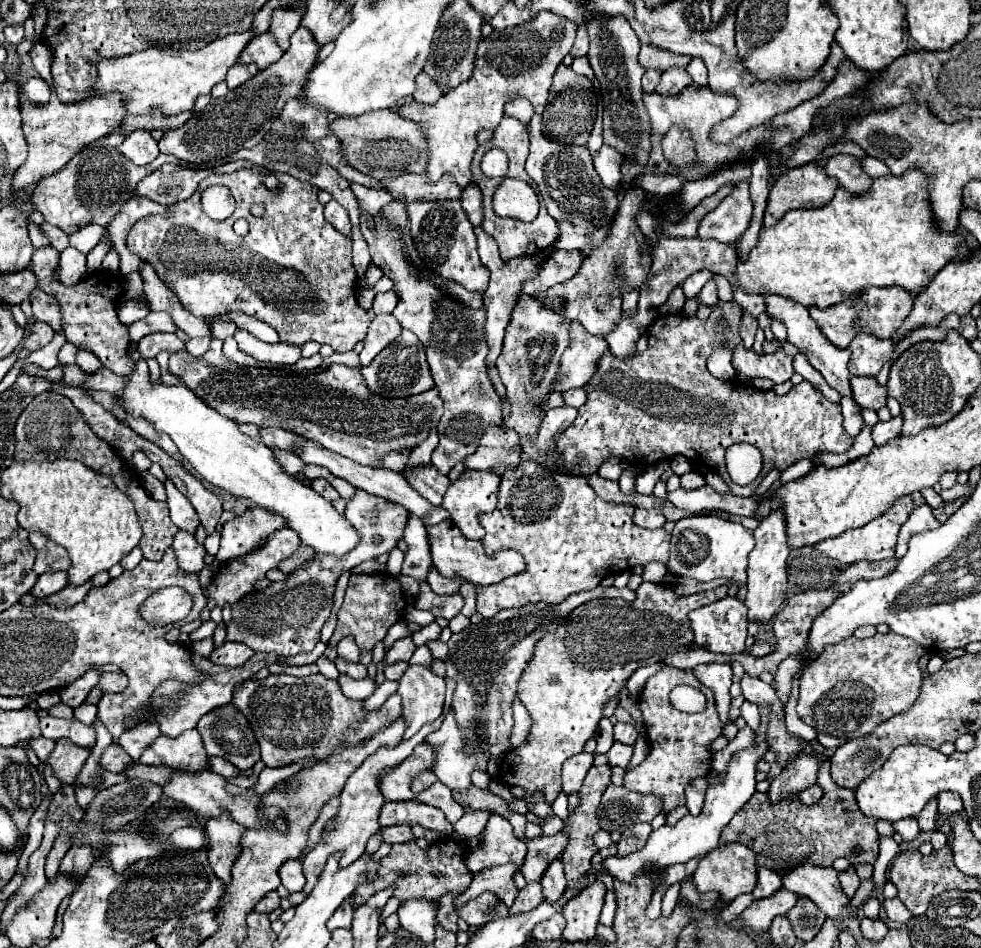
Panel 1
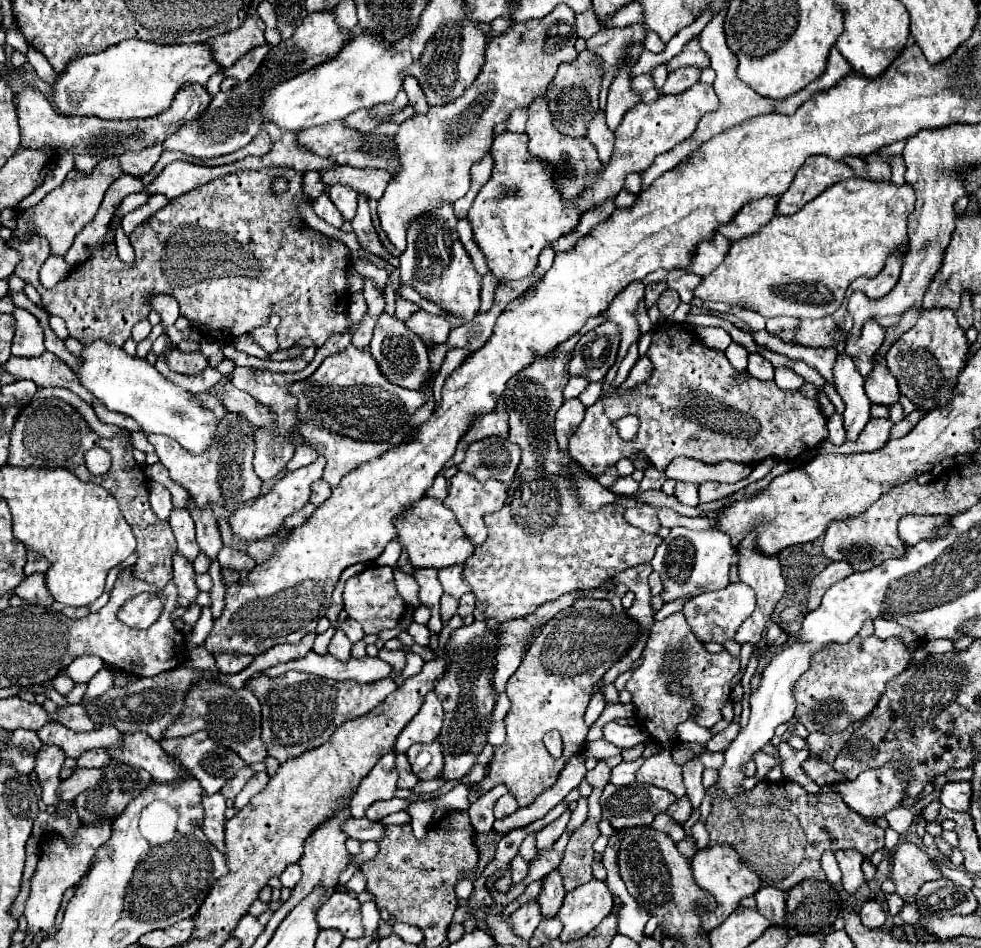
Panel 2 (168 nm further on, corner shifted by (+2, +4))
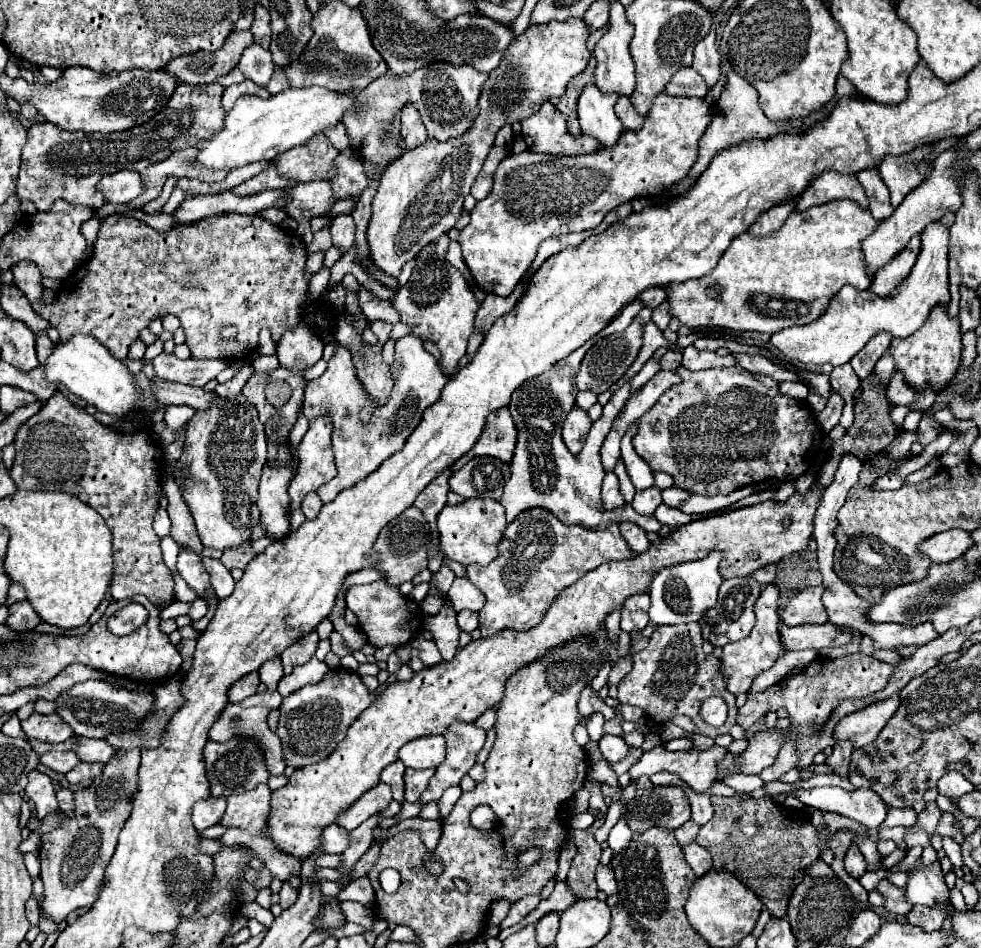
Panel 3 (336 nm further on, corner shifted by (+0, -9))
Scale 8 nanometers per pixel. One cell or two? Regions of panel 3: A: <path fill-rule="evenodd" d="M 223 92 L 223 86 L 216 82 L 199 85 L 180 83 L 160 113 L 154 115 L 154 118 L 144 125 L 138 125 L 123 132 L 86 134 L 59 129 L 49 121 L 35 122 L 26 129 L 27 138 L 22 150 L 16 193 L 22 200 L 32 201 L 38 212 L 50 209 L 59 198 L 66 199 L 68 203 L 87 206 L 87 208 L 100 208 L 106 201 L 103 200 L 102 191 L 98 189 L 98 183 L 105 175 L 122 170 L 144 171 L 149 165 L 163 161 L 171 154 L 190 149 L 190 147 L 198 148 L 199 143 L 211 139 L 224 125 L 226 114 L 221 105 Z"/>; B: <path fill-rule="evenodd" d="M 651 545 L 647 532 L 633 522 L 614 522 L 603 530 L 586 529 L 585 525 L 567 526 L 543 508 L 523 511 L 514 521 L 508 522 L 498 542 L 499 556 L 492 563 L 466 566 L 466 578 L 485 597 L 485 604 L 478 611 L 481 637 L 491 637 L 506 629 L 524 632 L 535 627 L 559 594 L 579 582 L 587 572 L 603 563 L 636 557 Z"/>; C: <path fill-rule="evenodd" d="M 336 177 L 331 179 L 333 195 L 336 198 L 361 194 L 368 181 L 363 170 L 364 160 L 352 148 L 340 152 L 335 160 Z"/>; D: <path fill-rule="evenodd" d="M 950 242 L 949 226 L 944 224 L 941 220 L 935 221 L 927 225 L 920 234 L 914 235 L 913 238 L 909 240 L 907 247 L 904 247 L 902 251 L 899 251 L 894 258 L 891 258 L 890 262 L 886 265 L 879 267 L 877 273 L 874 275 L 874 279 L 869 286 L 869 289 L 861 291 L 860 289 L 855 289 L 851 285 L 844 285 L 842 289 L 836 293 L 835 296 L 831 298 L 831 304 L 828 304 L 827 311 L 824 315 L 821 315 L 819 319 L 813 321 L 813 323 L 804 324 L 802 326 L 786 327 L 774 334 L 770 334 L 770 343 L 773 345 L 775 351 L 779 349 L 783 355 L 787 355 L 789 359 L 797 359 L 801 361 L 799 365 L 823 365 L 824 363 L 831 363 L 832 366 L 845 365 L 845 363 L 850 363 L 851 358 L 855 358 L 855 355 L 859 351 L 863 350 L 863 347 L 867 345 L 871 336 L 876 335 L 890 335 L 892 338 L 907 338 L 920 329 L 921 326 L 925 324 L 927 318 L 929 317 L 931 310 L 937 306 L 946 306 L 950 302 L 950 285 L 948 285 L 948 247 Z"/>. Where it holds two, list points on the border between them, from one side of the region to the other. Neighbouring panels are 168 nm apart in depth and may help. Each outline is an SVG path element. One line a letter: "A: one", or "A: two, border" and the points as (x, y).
A: one
B: two, border (619, 524), (620, 535), (638, 553)
C: one
D: two, border (920, 234), (920, 246), (916, 259), (903, 280), (884, 296), (879, 296), (868, 290)

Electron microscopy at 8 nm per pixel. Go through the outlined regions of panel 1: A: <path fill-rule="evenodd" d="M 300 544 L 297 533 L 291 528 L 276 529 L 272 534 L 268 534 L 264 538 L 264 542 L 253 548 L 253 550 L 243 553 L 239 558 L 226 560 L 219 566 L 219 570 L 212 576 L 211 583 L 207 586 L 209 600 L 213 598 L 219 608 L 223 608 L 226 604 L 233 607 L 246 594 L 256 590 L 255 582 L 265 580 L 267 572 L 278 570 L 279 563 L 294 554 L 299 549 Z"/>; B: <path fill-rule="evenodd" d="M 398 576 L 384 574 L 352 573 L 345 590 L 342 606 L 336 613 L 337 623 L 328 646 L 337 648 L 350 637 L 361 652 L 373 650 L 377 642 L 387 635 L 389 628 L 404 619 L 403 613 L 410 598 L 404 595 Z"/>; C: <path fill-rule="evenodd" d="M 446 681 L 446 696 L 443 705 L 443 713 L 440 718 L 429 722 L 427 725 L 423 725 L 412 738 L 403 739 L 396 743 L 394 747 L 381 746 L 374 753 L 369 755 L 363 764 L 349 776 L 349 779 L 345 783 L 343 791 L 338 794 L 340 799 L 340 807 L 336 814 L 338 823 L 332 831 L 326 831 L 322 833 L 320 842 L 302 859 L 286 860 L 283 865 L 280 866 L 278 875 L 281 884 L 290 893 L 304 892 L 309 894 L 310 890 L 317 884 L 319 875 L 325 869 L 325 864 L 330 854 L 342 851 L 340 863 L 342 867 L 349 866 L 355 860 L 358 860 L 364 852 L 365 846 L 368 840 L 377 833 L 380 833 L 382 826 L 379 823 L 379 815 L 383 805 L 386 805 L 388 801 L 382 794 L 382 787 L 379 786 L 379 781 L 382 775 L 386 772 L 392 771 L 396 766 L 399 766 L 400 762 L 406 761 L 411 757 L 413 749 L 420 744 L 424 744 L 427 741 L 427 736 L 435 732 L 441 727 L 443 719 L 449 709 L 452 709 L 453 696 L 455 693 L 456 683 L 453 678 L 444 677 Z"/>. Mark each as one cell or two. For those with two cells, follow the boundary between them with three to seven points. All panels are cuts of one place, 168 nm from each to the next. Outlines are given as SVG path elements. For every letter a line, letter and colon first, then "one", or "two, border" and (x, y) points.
A: one
B: one
C: two, border (300, 859), (305, 879), (302, 890)

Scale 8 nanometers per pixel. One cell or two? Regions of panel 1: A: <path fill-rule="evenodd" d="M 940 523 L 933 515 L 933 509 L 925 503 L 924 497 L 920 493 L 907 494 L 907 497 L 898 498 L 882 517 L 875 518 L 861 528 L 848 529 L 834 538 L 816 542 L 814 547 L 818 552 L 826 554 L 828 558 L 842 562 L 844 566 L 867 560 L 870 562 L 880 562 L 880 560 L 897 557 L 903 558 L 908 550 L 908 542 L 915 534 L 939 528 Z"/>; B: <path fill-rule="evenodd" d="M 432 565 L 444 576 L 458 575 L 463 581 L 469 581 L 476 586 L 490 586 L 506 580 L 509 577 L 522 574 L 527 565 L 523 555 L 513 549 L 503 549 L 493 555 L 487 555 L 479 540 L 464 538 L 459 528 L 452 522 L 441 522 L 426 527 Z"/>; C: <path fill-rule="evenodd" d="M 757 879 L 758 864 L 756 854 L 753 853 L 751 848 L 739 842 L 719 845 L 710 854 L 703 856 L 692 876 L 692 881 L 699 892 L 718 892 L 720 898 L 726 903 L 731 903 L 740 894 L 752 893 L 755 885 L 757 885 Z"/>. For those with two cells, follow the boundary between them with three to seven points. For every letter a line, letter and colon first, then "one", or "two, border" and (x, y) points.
A: two, border (924, 503), (915, 507), (899, 526), (894, 546), (894, 556)
B: one
C: one

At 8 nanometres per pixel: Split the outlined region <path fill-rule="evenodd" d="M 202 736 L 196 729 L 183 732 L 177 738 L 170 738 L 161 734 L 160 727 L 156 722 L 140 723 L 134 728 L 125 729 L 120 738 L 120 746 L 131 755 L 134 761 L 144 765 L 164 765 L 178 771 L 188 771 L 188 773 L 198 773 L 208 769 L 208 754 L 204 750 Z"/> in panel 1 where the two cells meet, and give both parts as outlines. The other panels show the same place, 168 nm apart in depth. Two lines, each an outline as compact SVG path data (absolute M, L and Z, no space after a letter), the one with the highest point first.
M145 721L134 728L125 729L125 733L119 740L120 746L131 755L134 761L138 761L144 747L152 743L160 734L160 727L156 722Z
M196 729L183 732L177 738L160 734L144 747L138 762L144 765L164 765L188 773L205 771L208 769L208 754L201 738Z

